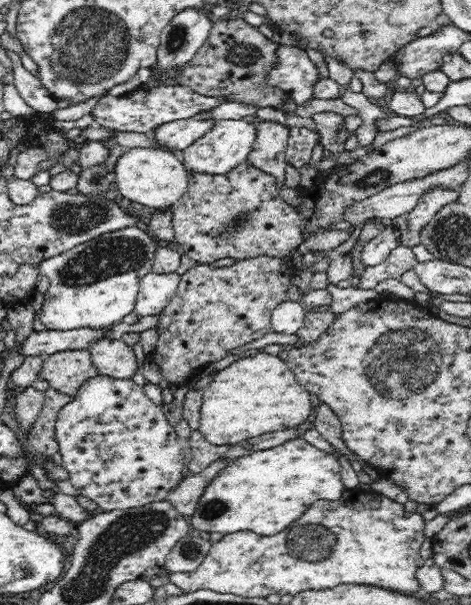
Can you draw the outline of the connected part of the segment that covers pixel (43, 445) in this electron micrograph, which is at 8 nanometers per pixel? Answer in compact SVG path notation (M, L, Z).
M51 387L44 392L44 396L43 409L31 428L31 435L29 435L28 440L37 453L51 458L59 452L56 434L54 433L55 420L61 407L67 405L72 397Z

